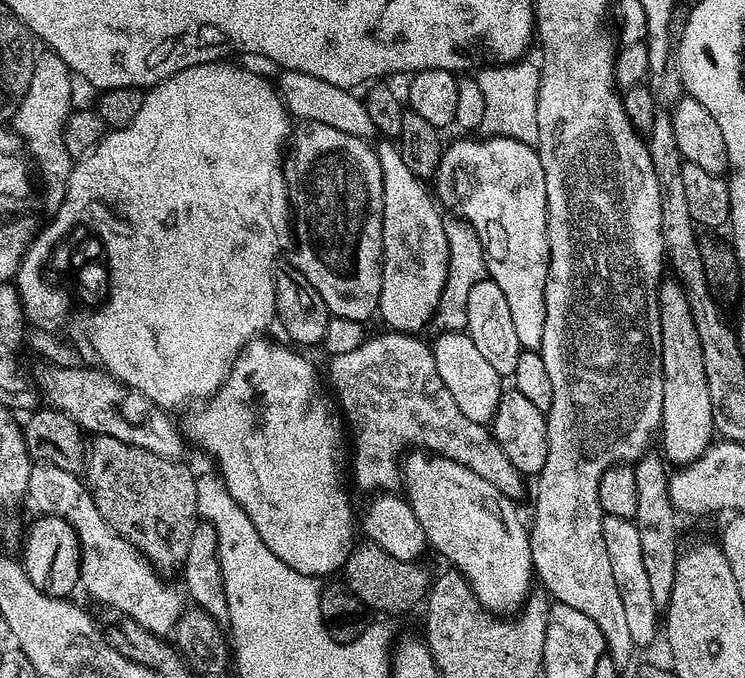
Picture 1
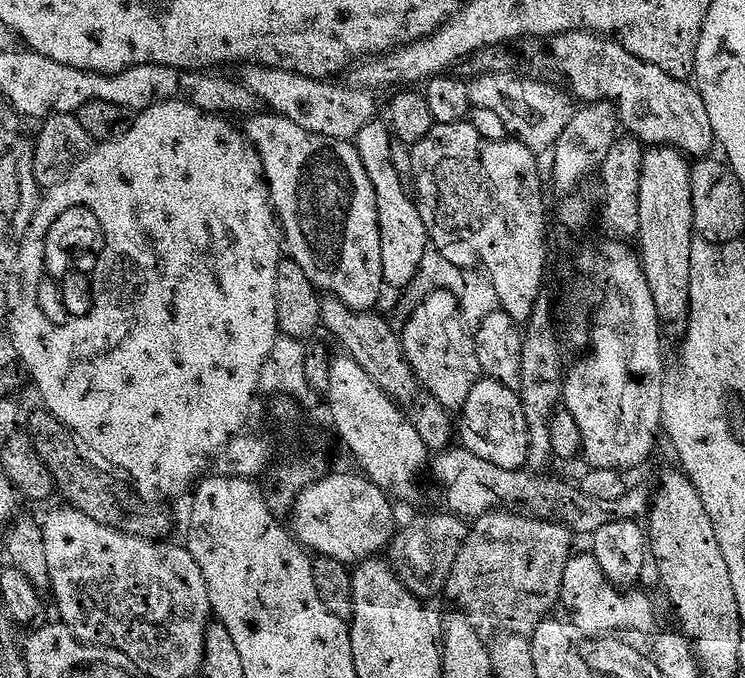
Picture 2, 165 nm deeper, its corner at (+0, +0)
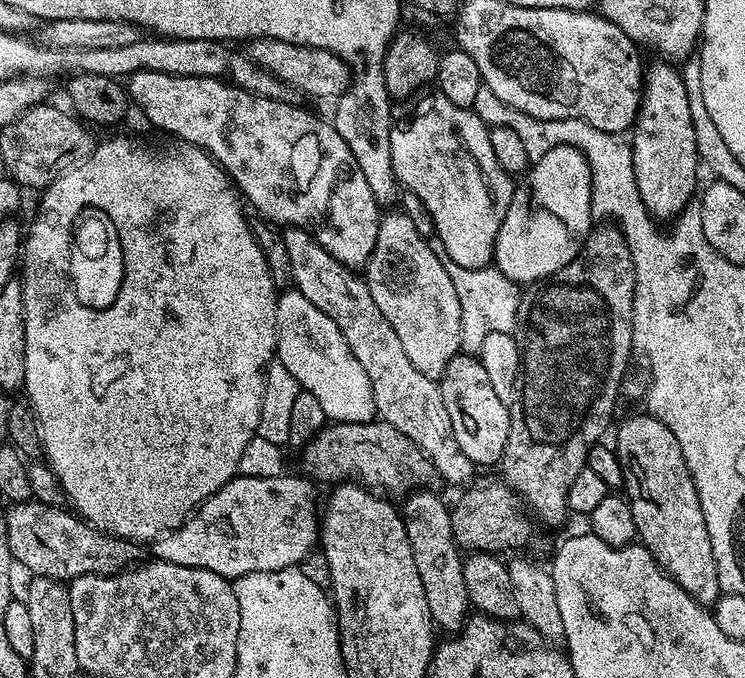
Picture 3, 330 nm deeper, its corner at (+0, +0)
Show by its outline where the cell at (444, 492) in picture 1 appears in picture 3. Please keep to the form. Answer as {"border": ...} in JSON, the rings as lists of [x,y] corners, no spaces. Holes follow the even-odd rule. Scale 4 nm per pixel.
{"border":[[[295,288],[285,289],[276,300],[276,337],[278,363],[288,372],[289,377],[297,380],[301,389],[309,391],[318,398],[327,419],[337,424],[366,424],[376,416],[376,399],[362,370],[362,362],[354,358],[349,343],[342,335],[342,330],[328,314],[322,312],[308,298]]]}

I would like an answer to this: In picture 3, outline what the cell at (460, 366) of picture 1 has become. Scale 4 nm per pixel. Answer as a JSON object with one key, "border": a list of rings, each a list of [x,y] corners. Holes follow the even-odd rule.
{"border":[[[404,211],[381,215],[378,242],[366,265],[366,279],[370,298],[374,298],[386,322],[394,326],[394,334],[398,334],[406,358],[410,358],[426,378],[439,381],[446,366],[462,352],[462,306],[454,282],[450,282],[450,274],[436,256],[436,248],[428,244]]]}

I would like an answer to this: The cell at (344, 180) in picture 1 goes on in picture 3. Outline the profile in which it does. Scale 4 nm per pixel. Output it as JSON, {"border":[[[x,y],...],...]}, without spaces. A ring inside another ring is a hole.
{"border":[[[142,70],[141,72],[136,72],[133,76],[127,77],[126,84],[128,84],[129,98],[144,111],[145,118],[154,127],[161,128],[164,132],[173,132],[176,135],[173,137],[177,141],[193,144],[196,148],[203,148],[227,172],[228,177],[236,185],[241,197],[249,205],[252,203],[256,207],[255,215],[257,217],[263,218],[276,226],[305,228],[316,239],[318,246],[322,246],[322,250],[326,250],[334,258],[338,258],[338,262],[342,262],[348,268],[360,270],[367,265],[368,260],[374,254],[374,244],[378,242],[382,206],[374,198],[374,190],[370,190],[370,185],[367,184],[365,176],[362,175],[362,170],[358,170],[358,162],[354,162],[354,154],[350,154],[350,146],[346,146],[346,142],[342,142],[342,134],[338,134],[338,130],[335,129],[332,122],[329,122],[327,119],[324,121],[322,117],[315,116],[314,113],[300,108],[301,105],[299,103],[288,104],[284,100],[259,96],[215,76],[182,78],[181,76],[171,76],[170,74],[158,74],[150,70]]]}

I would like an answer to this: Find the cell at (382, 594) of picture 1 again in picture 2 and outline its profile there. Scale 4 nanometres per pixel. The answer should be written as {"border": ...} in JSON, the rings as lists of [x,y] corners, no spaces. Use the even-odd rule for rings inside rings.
{"border":[[[447,511],[432,512],[429,516],[420,516],[408,529],[397,531],[388,541],[386,558],[396,571],[396,577],[410,590],[410,594],[420,597],[421,600],[431,601],[431,596],[440,596],[444,590],[444,583],[450,574],[450,566],[454,566],[454,560],[458,558],[458,550],[468,537],[469,525],[461,517]]]}

